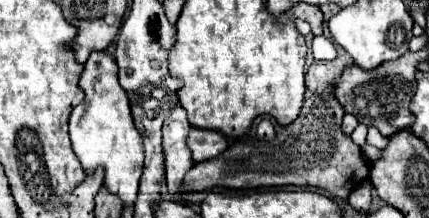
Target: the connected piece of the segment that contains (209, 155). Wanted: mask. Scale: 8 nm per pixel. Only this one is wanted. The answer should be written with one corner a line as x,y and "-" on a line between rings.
192,128
188,134
188,148
192,152
194,162
204,162
212,160
218,154
222,154
230,144
230,138
224,136
218,130
202,130
202,128

